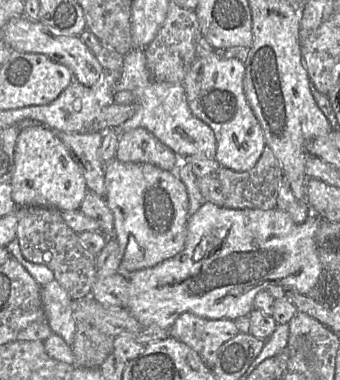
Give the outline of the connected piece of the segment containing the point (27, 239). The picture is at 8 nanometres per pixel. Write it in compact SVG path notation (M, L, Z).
M22 206L16 210L18 219L17 235L21 252L31 262L43 264L50 268L55 280L67 291L72 300L89 297L92 285L97 278L96 255L87 250L80 242L79 234L67 226L62 218L61 211L45 206Z

